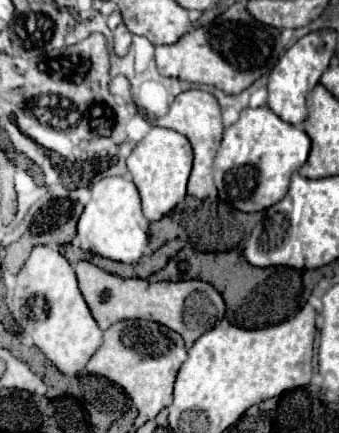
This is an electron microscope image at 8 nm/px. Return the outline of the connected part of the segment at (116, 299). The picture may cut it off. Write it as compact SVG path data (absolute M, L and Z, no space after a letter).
M82 260L74 266L78 276L80 292L86 300L86 304L92 310L94 320L102 330L110 328L114 322L128 320L128 318L140 318L140 320L154 320L158 324L164 324L178 332L186 348L192 348L192 344L210 328L214 328L226 310L222 294L212 288L212 284L204 280L178 280L178 282L148 282L144 278L122 278L112 276L110 272L98 268L96 264Z

